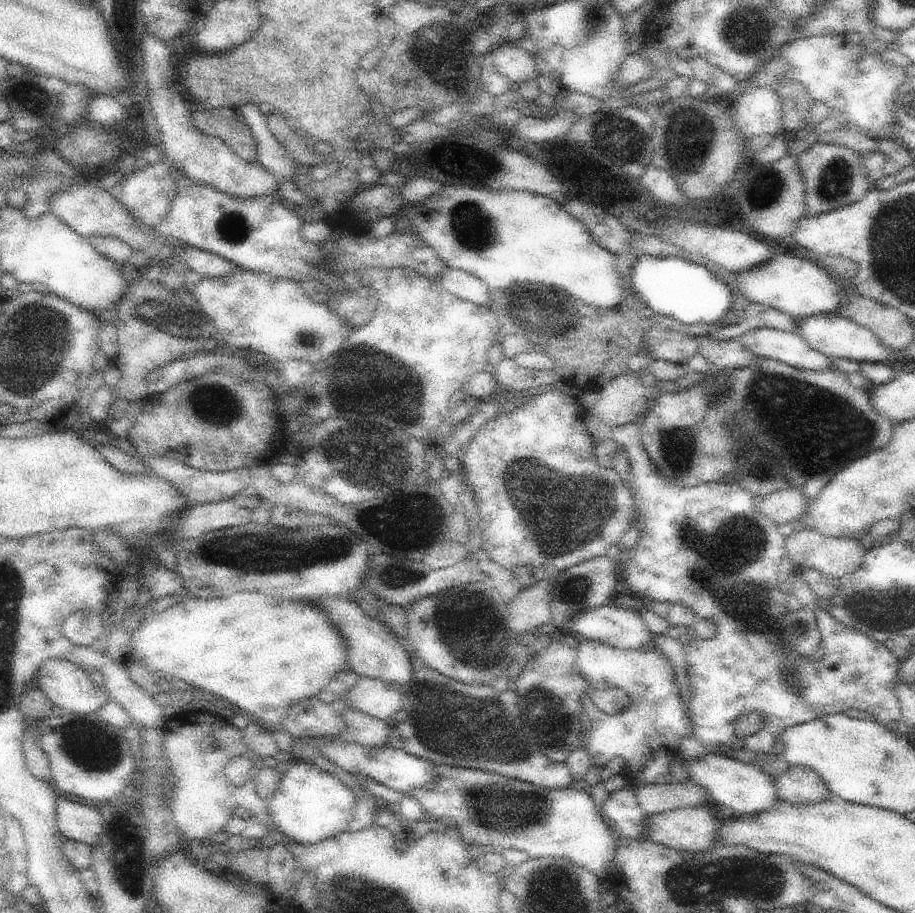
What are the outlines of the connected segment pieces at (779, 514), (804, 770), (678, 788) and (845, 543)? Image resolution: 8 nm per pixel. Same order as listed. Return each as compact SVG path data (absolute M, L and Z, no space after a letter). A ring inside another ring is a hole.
M785 486L778 491L759 498L756 510L770 517L776 524L791 522L795 524L803 520L804 513L809 509L804 495L799 488Z
M790 765L780 776L772 778L780 801L811 805L827 801L832 796L816 770L804 765Z
M690 778L685 783L669 781L638 783L636 786L628 781L628 786L635 789L638 802L648 815L684 807L707 806L710 801L705 790Z
M812 525L804 526L802 530L794 530L792 536L786 540L786 556L798 568L814 567L825 575L839 579L844 575L856 572L864 562L868 552L860 539L848 537L827 537L818 532Z

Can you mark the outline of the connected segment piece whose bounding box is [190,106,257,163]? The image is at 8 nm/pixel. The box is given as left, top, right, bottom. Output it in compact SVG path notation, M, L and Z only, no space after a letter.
M197 106L190 111L192 122L204 134L218 137L240 158L256 161L256 141L246 121L235 109L220 107L211 109Z

